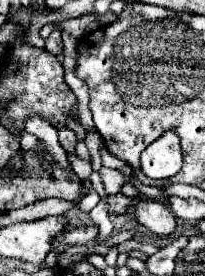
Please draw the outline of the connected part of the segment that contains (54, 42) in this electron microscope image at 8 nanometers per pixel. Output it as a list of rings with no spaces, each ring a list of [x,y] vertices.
[[[53,28],[51,36],[45,40],[45,48],[51,54],[61,54],[63,52],[63,42],[61,42],[61,28]]]

